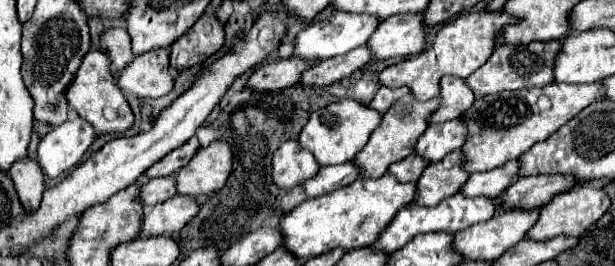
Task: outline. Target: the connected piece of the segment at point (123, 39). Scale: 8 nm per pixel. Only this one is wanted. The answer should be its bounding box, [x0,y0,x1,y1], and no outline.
[100,28,134,76]

